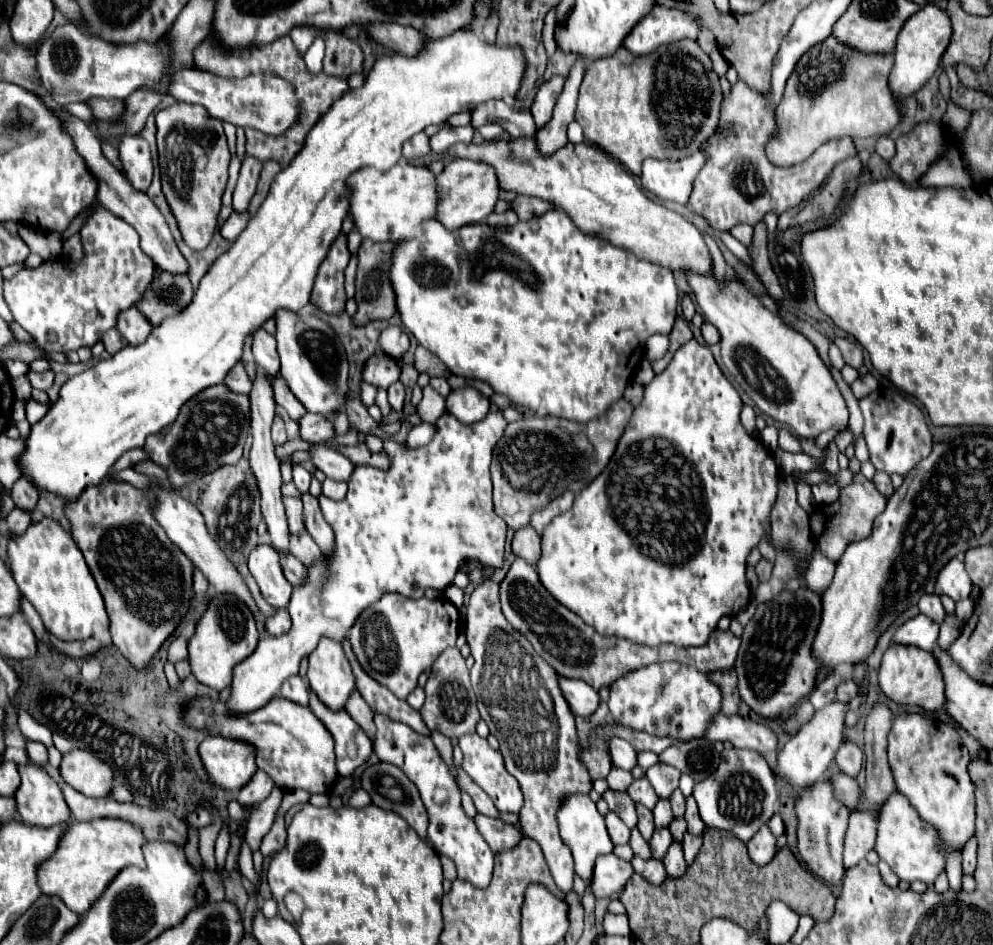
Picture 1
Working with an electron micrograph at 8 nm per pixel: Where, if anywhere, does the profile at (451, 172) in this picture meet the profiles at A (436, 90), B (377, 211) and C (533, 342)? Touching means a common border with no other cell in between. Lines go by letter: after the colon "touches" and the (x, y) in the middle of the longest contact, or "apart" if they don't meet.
A: apart
B: touches (439, 196)
C: touches (457, 227)

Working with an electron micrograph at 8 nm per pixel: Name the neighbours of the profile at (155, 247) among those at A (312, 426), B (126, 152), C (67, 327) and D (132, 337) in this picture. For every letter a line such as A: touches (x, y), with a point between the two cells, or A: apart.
A: apart
B: touches (131, 183)
C: touches (133, 228)
D: apart

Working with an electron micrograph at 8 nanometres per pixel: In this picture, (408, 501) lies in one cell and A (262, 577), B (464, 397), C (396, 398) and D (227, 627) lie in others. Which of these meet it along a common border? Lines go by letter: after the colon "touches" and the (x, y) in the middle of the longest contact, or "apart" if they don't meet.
A: touches (290, 598)
B: touches (465, 423)
C: apart
D: touches (242, 661)

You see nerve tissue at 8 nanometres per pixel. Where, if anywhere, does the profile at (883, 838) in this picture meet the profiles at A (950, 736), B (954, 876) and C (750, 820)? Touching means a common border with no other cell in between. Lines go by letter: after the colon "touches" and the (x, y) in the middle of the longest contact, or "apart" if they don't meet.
A: touches (923, 819)
B: touches (946, 862)
C: apart

